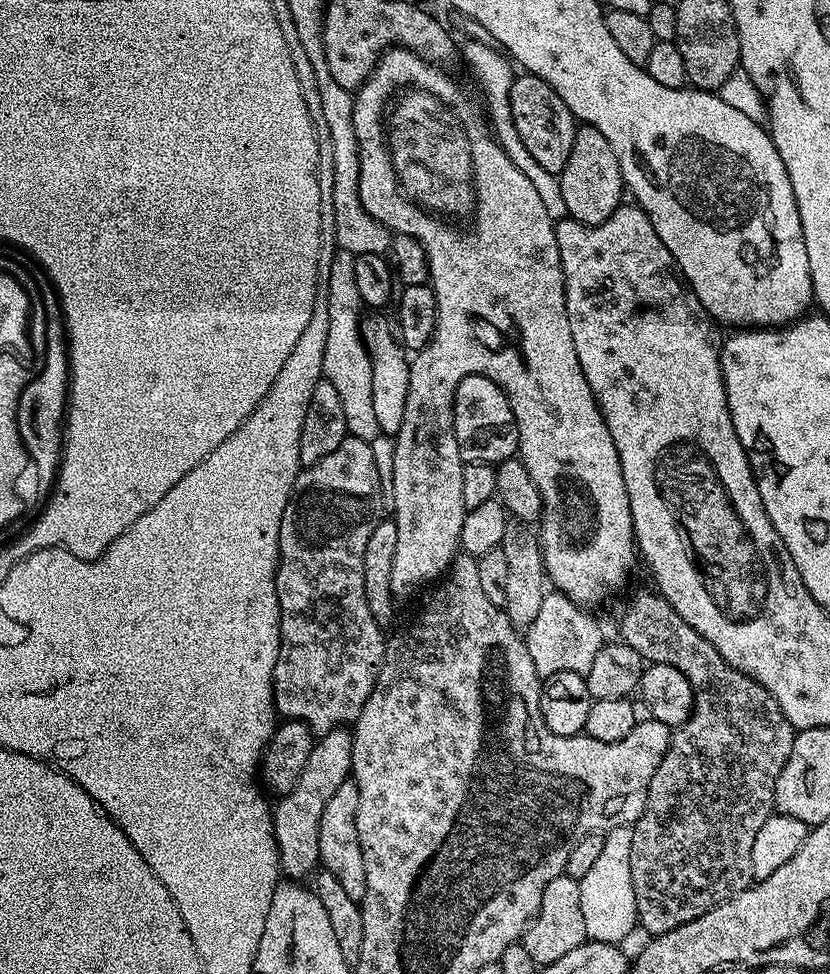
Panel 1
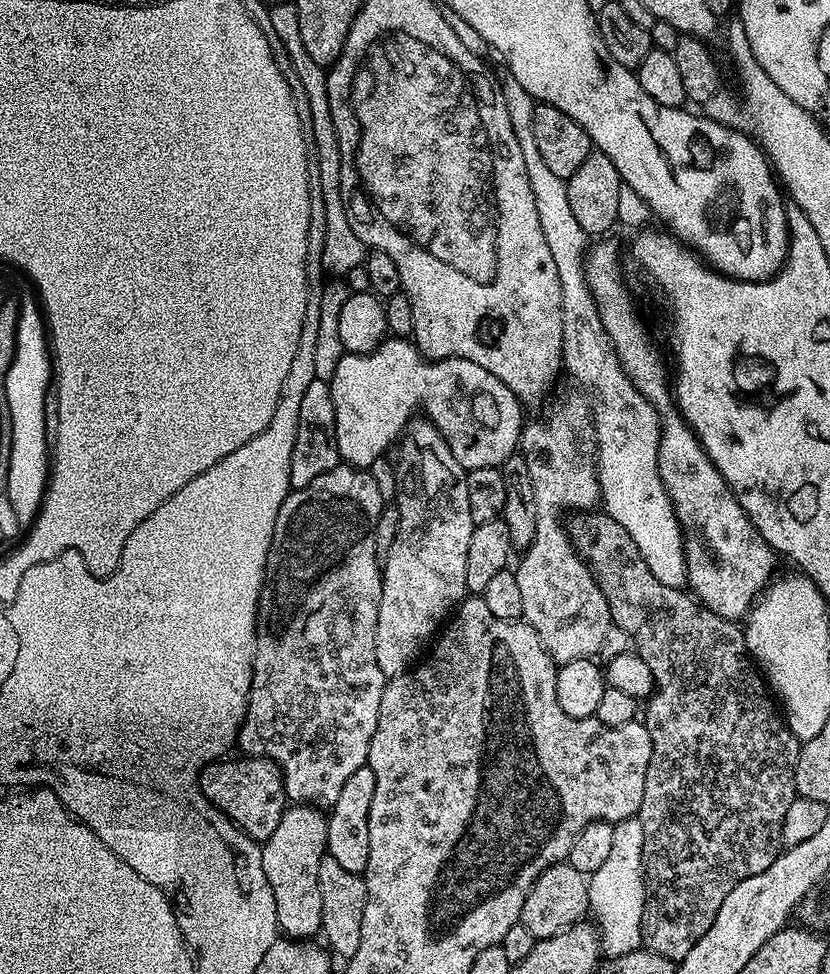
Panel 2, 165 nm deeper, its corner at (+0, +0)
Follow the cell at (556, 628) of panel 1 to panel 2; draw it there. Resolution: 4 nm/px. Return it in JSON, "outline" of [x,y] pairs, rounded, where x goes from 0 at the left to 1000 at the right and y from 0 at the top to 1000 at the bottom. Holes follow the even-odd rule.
{"outline":[[[702,406],[680,407],[652,431],[641,431],[627,440],[625,467],[634,474],[634,483],[639,483],[639,495],[643,499],[643,515],[648,515],[648,532],[643,540],[643,556],[630,564],[627,580],[619,586],[624,593],[624,607],[629,610],[630,640],[645,647],[653,663],[663,671],[670,683],[711,678],[722,670],[725,655],[730,647],[740,644],[735,622],[730,622],[730,614],[713,592],[713,587],[705,579],[689,554],[684,550],[681,535],[672,531],[683,522],[694,526],[707,526],[724,516],[723,491],[718,479],[718,443],[713,432],[713,423],[708,420],[708,412]]]}

